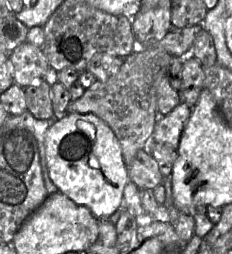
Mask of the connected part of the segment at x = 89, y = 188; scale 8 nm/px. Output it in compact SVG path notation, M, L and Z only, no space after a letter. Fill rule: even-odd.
M67 113L50 126L45 136L49 176L59 192L78 205L87 207L98 219L108 219L120 206L123 191L130 181L121 145L112 129L94 114Z

